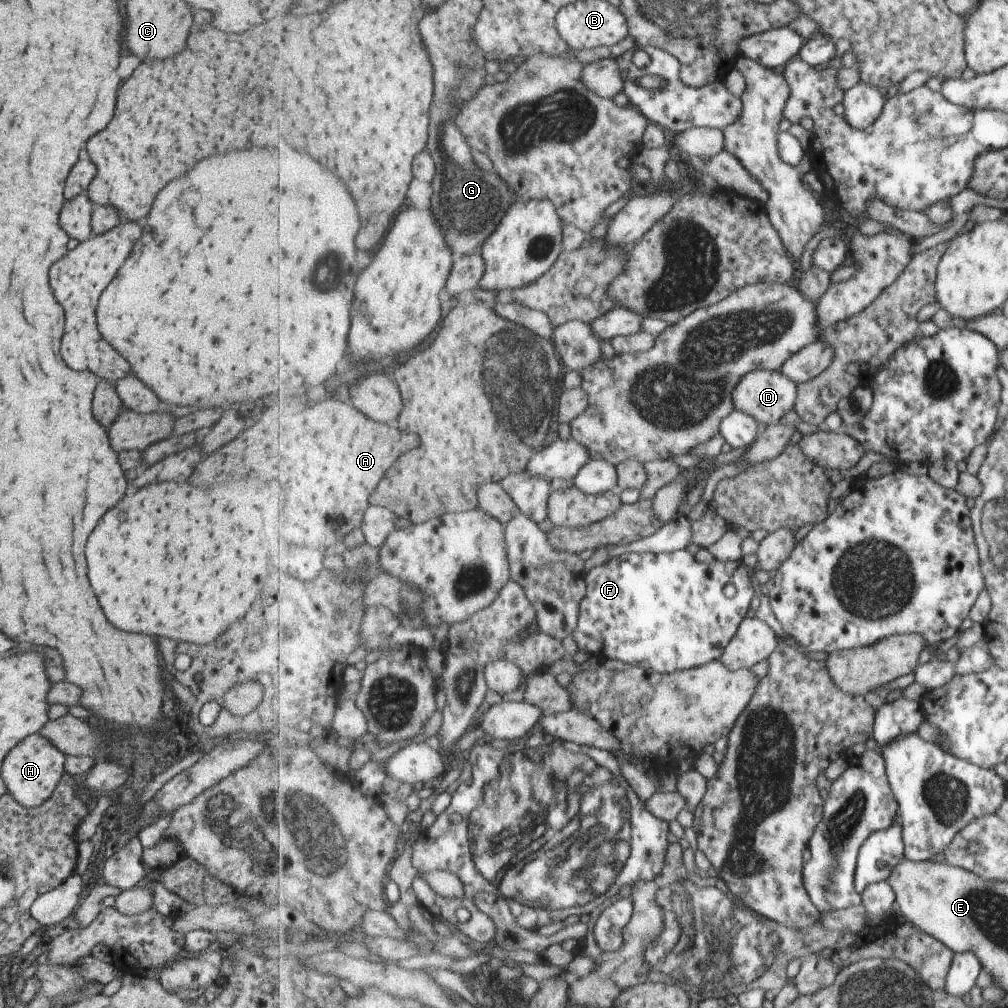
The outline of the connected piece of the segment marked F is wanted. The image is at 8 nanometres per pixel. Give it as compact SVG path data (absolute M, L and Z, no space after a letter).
M689 550L672 553L629 553L613 557L603 566L588 571L588 591L580 604L580 617L573 638L579 650L595 658L617 659L629 666L672 673L700 667L725 654L755 598L755 586L740 561L699 563Z

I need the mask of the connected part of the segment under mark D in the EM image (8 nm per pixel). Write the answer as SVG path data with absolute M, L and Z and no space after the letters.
M757 369L742 378L735 387L734 398L737 409L755 417L759 423L776 425L789 410L796 408L798 384L790 376L783 374L781 370Z

